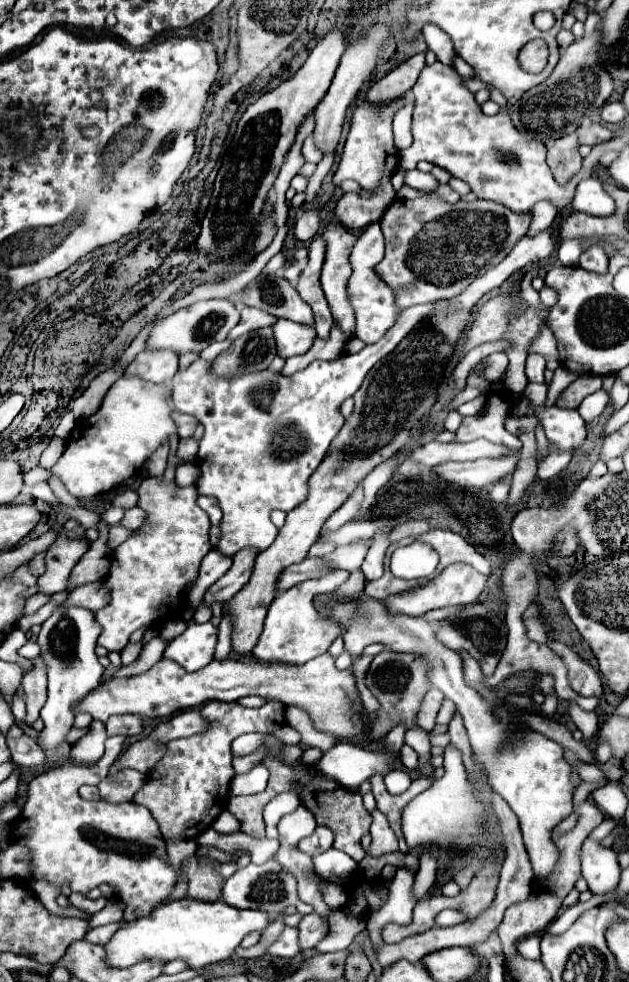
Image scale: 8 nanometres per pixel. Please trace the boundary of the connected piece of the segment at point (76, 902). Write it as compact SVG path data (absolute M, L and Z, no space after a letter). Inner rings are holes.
M71 892L71 894L69 894L69 902L71 902L75 908L79 908L79 910L83 910L83 912L87 912L87 914L91 916L91 914L99 912L99 910L107 904L107 898L97 898L97 900L91 900L91 898L83 896L83 894Z

